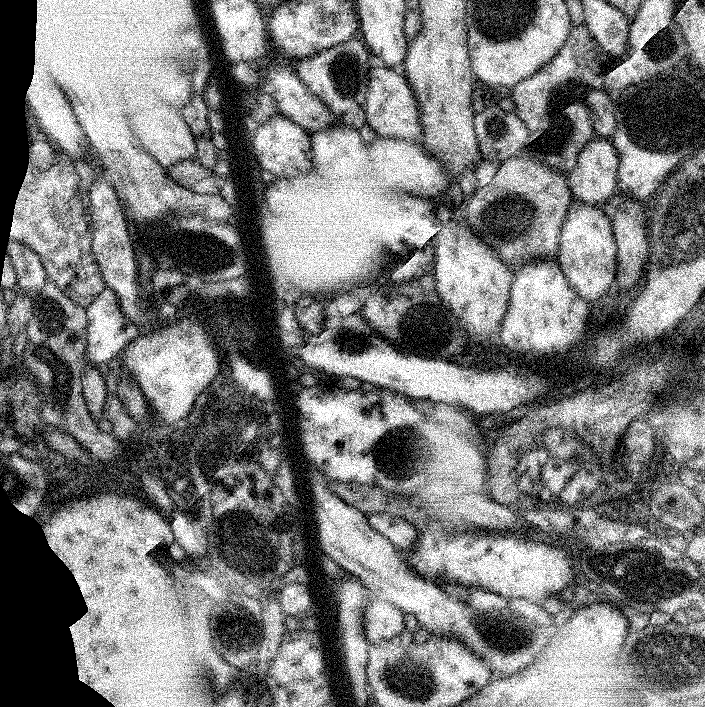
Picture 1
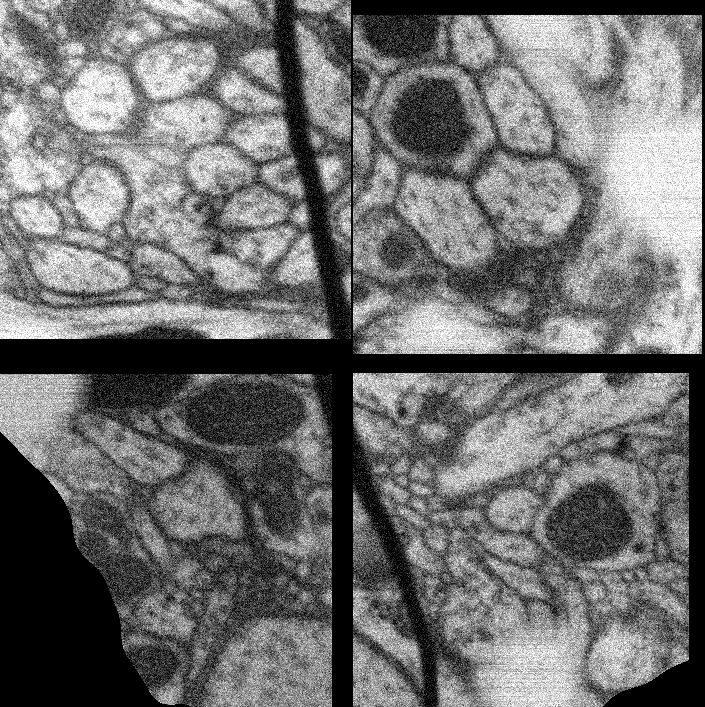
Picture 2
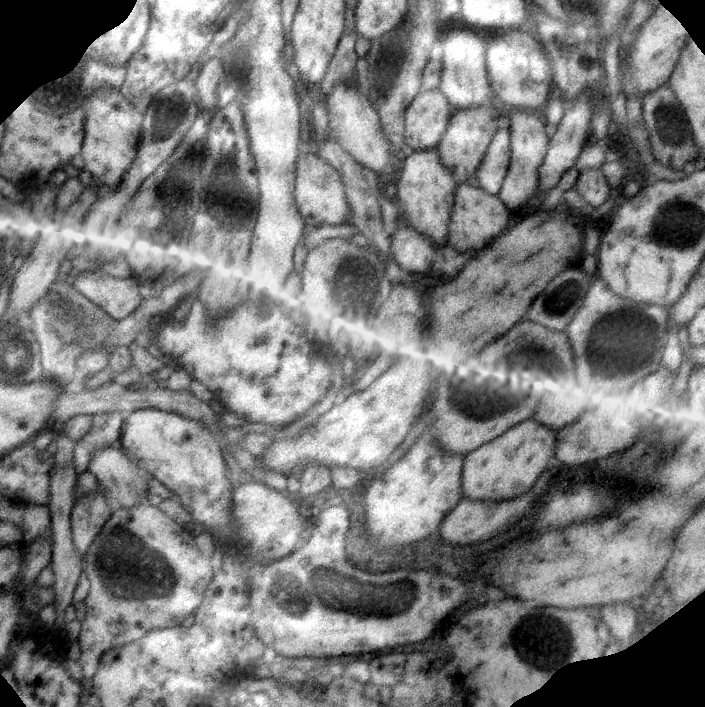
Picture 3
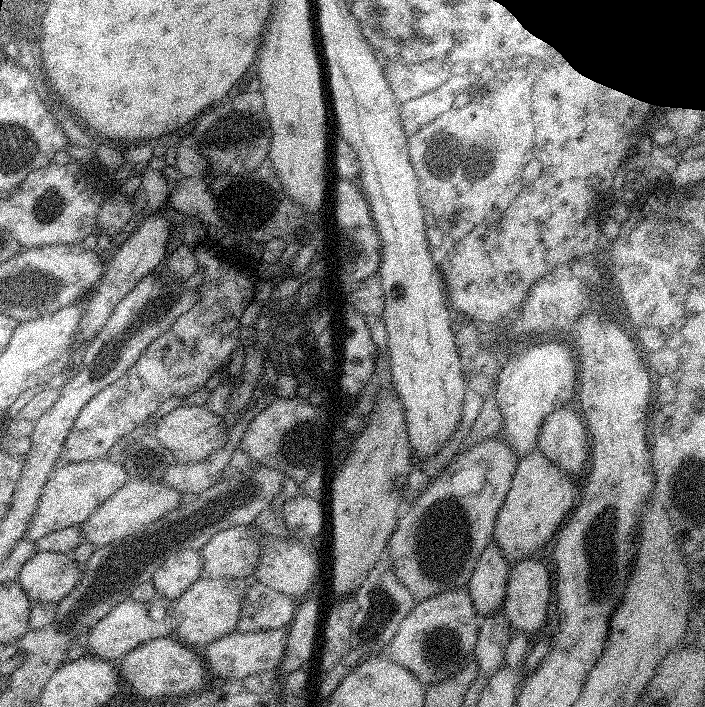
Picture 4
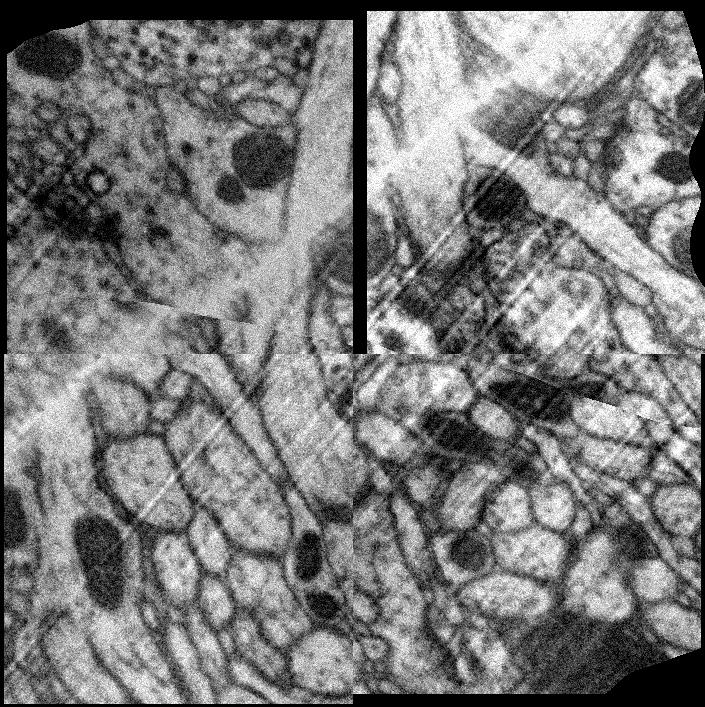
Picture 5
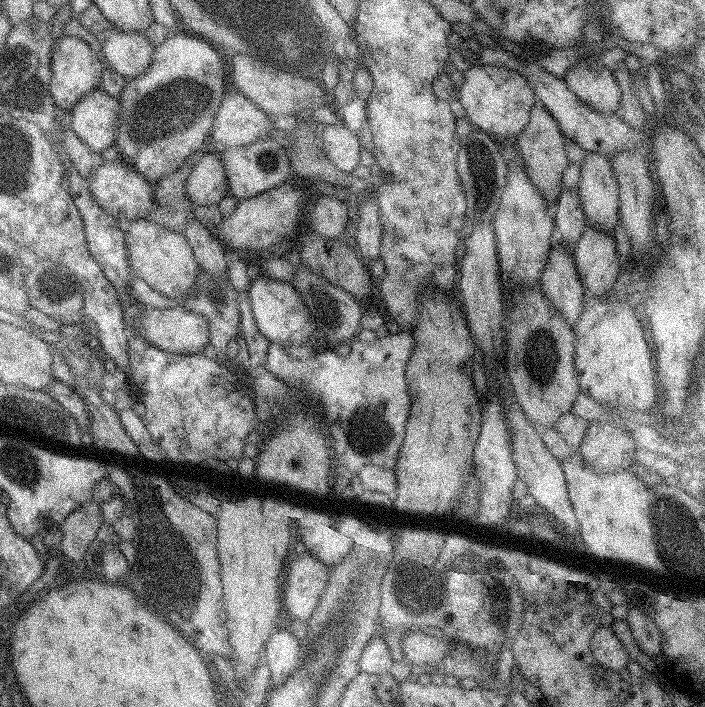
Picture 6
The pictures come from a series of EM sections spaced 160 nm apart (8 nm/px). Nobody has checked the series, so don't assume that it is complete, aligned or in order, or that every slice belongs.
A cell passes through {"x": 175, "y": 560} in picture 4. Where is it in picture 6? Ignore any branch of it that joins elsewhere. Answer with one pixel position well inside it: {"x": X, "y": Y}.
{"x": 205, "y": 182}

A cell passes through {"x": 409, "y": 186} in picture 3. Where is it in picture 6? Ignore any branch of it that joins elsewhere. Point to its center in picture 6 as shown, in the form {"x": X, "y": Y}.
{"x": 250, "y": 170}

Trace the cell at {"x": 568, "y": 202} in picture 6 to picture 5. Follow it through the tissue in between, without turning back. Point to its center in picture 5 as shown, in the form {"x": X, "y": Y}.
{"x": 220, "y": 609}

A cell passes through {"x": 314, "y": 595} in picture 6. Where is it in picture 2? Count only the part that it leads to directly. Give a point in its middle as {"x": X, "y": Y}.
{"x": 509, "y": 510}

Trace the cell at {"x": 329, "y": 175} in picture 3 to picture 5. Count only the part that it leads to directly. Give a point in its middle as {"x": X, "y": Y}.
{"x": 563, "y": 361}

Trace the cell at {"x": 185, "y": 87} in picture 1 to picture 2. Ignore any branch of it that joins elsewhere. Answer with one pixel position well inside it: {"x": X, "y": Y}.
{"x": 35, "y": 216}

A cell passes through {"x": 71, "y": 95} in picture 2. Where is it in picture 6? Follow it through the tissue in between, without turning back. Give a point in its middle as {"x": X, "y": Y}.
{"x": 122, "y": 1}

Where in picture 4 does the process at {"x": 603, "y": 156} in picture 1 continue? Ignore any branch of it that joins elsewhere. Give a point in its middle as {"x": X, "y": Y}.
{"x": 486, "y": 587}

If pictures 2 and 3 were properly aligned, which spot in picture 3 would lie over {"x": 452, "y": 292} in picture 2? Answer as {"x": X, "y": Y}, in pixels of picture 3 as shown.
{"x": 340, "y": 410}

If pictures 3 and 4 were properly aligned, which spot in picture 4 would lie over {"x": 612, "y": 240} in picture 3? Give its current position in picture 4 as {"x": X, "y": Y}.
{"x": 338, "y": 693}

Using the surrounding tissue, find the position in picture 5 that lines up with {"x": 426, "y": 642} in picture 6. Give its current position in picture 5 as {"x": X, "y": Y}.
{"x": 244, "y": 111}

